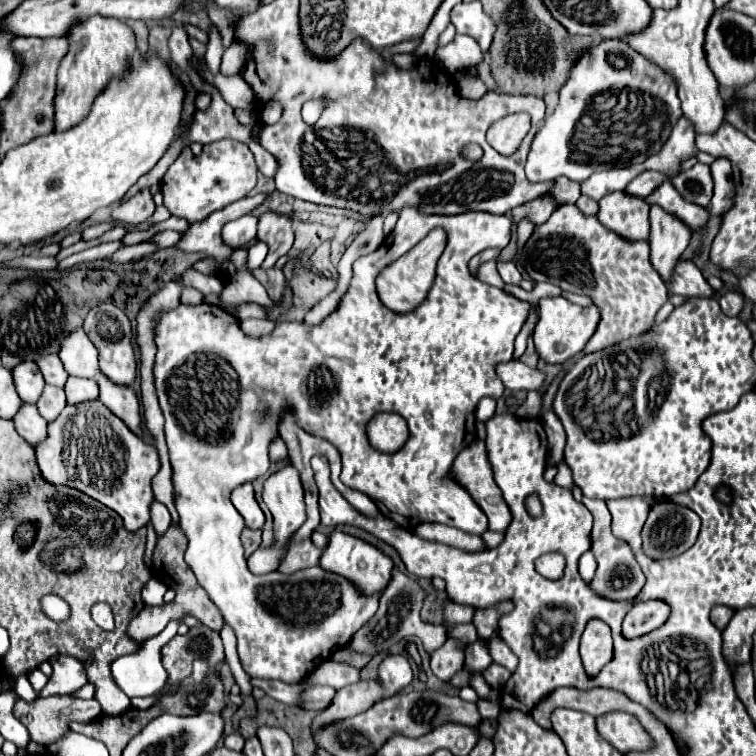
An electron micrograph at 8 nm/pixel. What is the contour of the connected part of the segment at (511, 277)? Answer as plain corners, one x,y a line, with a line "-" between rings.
497,262
497,272
506,284
519,285
522,275
513,262

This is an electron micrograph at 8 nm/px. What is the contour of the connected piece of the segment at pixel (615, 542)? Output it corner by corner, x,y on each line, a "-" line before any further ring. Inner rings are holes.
586,496
582,497
581,502
593,514
591,550
595,554
597,564
599,564
597,566
597,574
595,574
595,578
591,582
591,588
597,594
601,594
601,596
605,596
609,600
633,600
641,592
641,588
645,584
645,574
641,572
631,548
623,540
619,540
619,538
615,538
611,534
611,514
607,506
605,506
605,502
596,498
587,498
-
613,570
615,570
615,588
613,588

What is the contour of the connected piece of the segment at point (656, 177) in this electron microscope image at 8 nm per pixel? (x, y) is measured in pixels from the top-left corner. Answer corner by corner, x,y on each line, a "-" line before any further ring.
641,172
627,184
627,188
623,192
629,196
645,198
645,194
649,194
649,190
653,190
653,186
657,186
657,182
665,182
665,180
669,180
669,178
661,178
661,174
653,174
653,172

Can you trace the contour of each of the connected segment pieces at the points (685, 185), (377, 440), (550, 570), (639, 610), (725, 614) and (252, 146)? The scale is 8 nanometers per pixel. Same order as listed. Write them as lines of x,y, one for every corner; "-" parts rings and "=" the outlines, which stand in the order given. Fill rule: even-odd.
695,164
691,170
677,174
677,178
673,178
671,182
687,202
699,204
703,208
709,206
709,200
713,196
713,180
709,166
=
377,414
367,426
369,442
385,453
400,450
409,437
407,422
399,414
=
547,553
535,561
535,567
542,576
557,580
563,575
565,558
559,553
=
661,600
637,602
623,620
625,638
641,638
667,622
671,608
=
715,606
715,608
711,610
711,622
713,622
719,630
723,630
723,628
727,626
727,622
731,620
731,616
733,616
733,610
729,610
727,606
=
253,140
253,142
249,142
247,146
249,146
249,150
251,150
251,152
253,152
253,156
255,156
255,162
257,162
259,172
261,172
263,176
267,176
267,178
275,178
277,168
279,168
279,162
275,160
275,156
273,156
273,154
269,154
265,148
261,148
255,140

